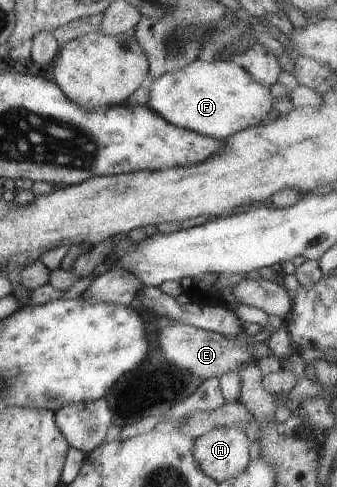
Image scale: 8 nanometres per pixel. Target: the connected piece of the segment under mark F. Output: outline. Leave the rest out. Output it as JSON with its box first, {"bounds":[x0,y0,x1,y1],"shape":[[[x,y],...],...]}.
{"bounds":[145,59,275,141],"shape":[[[195,59],[179,70],[166,72],[156,79],[148,80],[147,84],[149,86],[148,102],[145,105],[147,110],[173,126],[216,141],[225,140],[240,130],[266,122],[273,114],[275,99],[270,95],[269,88],[255,82],[246,70],[230,61],[201,62]]]}

